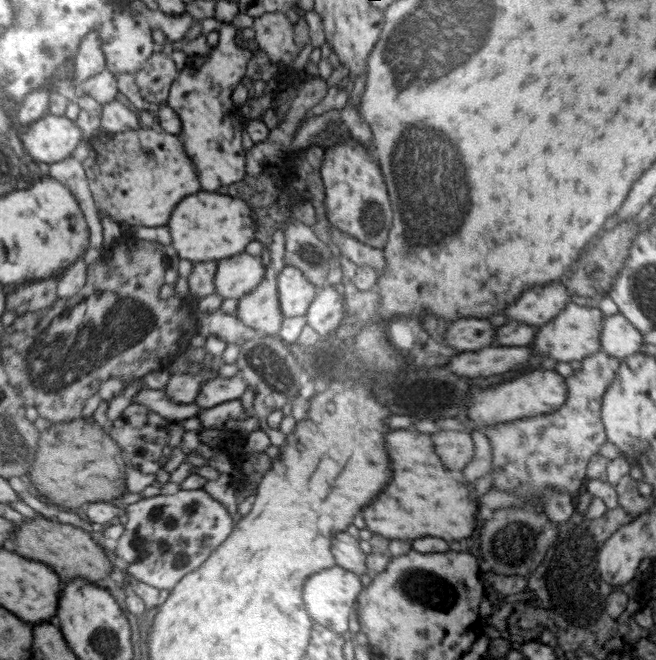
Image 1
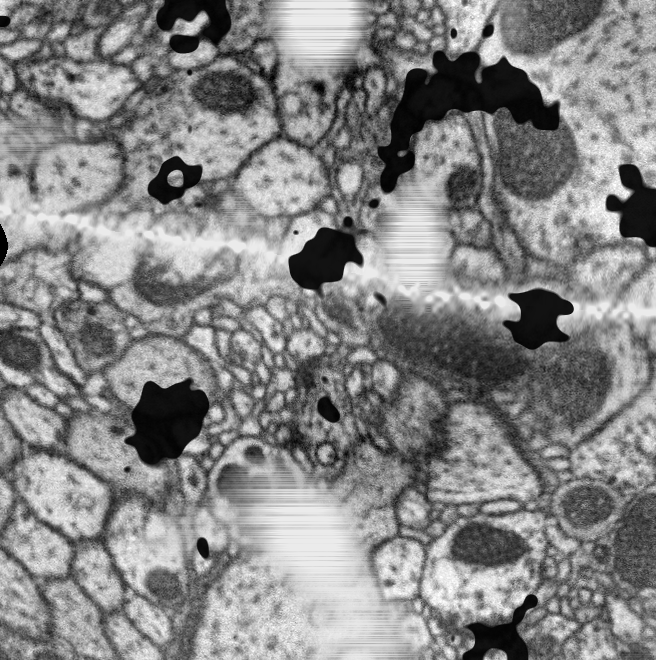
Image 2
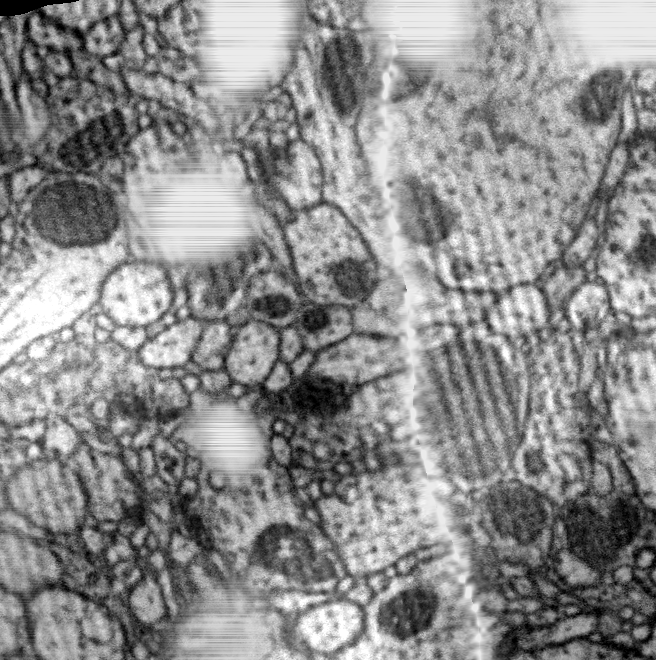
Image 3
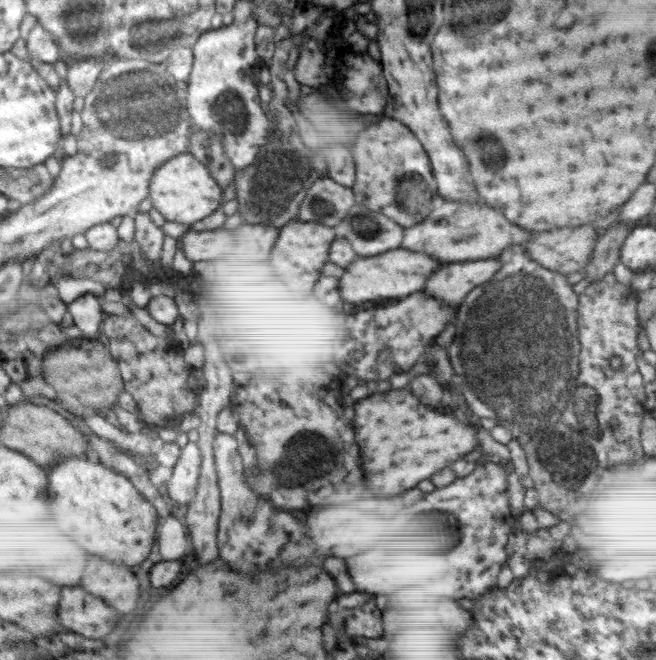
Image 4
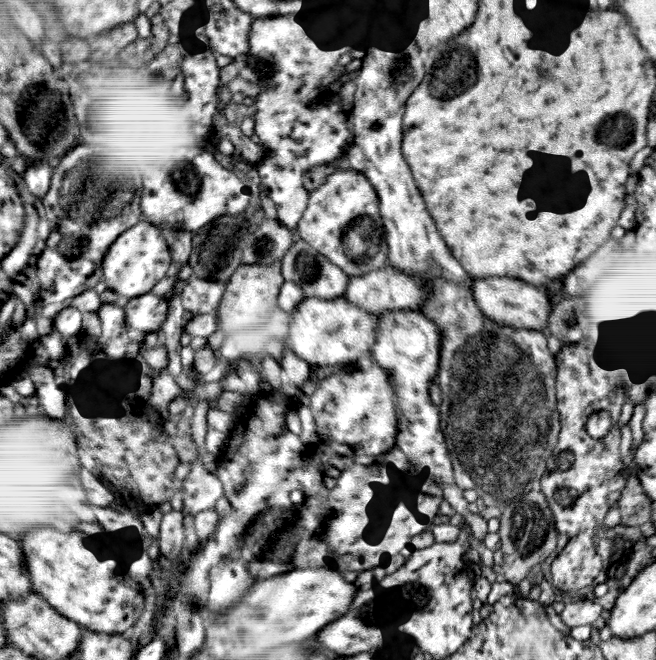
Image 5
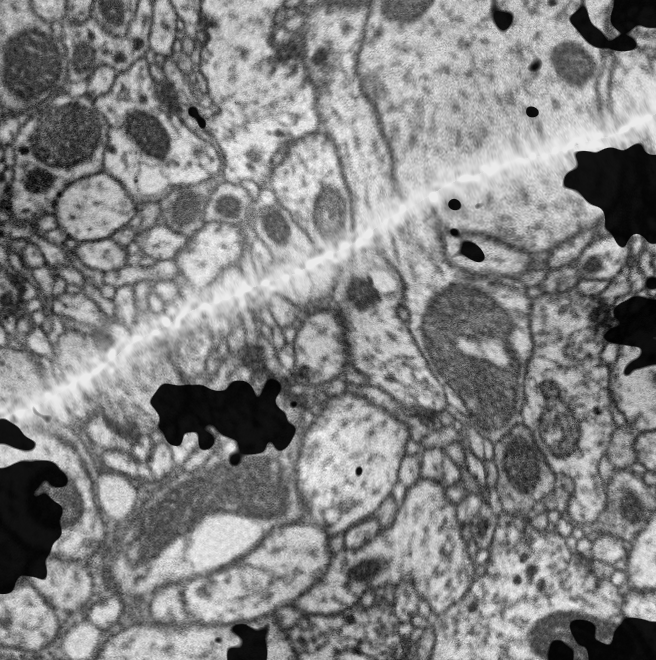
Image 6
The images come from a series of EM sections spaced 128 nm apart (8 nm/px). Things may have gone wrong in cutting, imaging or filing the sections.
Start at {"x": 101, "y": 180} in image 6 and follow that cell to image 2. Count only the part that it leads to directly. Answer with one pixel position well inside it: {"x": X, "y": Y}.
{"x": 284, "y": 177}

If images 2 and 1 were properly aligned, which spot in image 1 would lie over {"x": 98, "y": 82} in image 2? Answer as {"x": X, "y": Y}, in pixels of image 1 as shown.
{"x": 35, "y": 133}

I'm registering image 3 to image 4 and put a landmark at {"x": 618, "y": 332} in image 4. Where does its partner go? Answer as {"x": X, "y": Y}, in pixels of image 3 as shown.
{"x": 564, "y": 388}

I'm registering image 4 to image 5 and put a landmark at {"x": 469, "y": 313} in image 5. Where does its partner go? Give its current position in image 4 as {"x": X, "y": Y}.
{"x": 505, "y": 257}

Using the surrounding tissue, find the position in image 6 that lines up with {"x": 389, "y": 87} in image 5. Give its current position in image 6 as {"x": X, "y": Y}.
{"x": 332, "y": 24}

